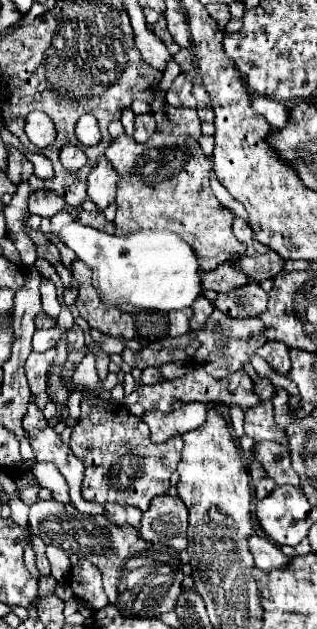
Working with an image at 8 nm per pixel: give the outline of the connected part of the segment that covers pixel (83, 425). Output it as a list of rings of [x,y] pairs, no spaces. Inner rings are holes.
[[[83,403],[81,411],[81,421],[77,427],[73,427],[69,447],[75,457],[85,463],[85,479],[81,485],[83,497],[99,503],[111,501],[133,505],[141,511],[147,511],[149,501],[155,495],[167,493],[169,477],[181,459],[183,439],[175,435],[175,439],[169,439],[167,443],[151,443],[149,427],[125,405],[99,409],[97,405]]]

